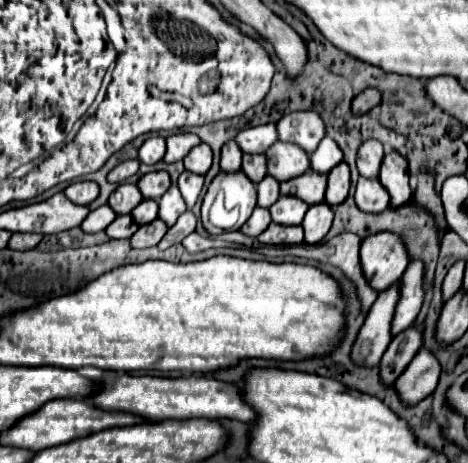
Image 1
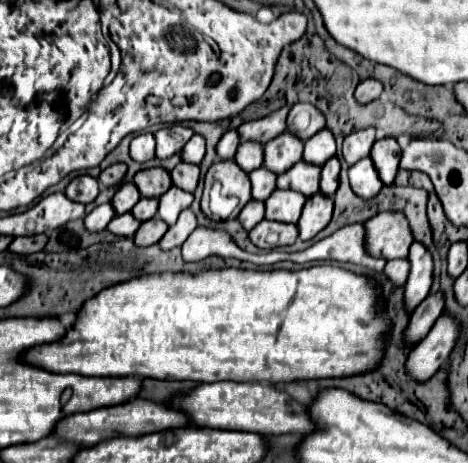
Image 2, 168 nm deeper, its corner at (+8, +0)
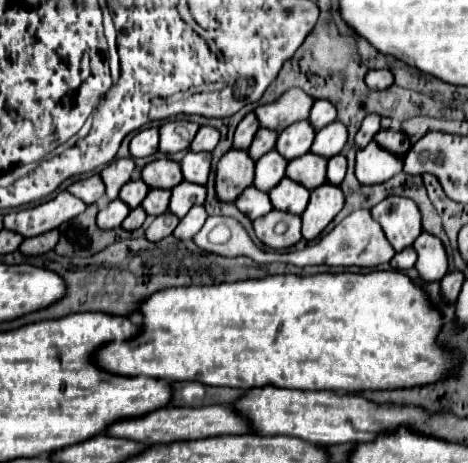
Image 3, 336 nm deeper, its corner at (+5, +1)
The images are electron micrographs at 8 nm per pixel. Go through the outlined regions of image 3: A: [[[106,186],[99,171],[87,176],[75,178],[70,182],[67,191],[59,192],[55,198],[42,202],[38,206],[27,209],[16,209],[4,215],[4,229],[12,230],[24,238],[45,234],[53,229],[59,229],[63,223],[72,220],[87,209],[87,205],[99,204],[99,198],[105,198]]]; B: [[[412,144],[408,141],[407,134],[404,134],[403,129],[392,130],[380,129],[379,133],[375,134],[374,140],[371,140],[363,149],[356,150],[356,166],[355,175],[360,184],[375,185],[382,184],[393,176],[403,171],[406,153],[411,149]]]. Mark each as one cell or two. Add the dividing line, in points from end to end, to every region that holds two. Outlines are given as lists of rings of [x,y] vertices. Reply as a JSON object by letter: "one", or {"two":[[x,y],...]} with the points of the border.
{"A":{"two":[[67,191],[78,197],[88,204]]},"B":{"two":[[373,141],[398,156],[405,155]]}}

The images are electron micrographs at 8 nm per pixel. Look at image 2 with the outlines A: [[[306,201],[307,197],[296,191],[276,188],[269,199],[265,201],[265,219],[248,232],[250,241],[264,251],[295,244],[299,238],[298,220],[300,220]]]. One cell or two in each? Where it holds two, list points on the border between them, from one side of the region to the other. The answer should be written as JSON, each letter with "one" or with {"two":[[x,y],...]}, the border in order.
{"A":{"two":[[265,219],[281,222],[296,224]]}}

